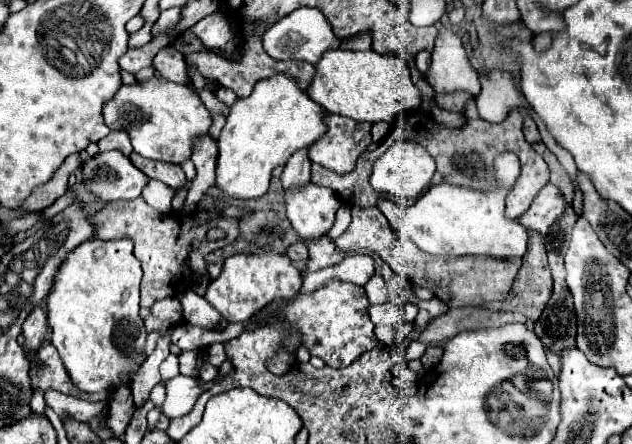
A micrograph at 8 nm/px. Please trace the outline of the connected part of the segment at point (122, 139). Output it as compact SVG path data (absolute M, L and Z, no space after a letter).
M111 131L103 141L99 141L99 151L109 151L109 149L119 149L125 155L129 155L133 151L129 135L125 131Z

